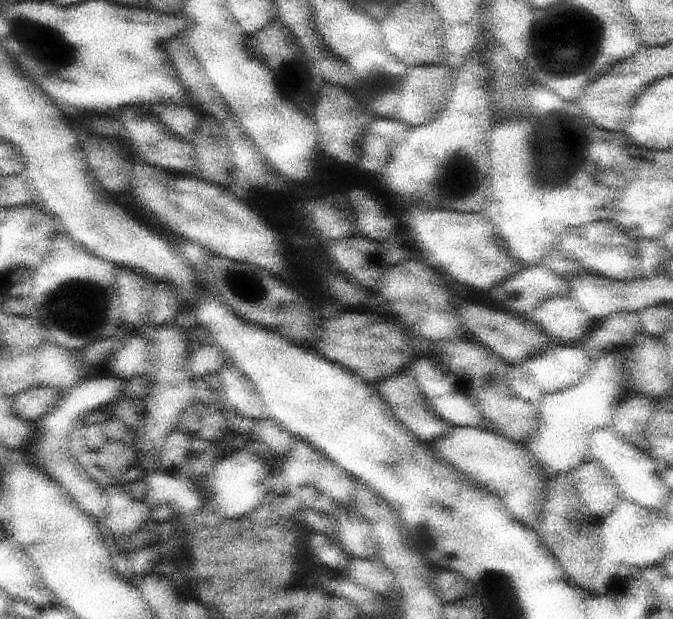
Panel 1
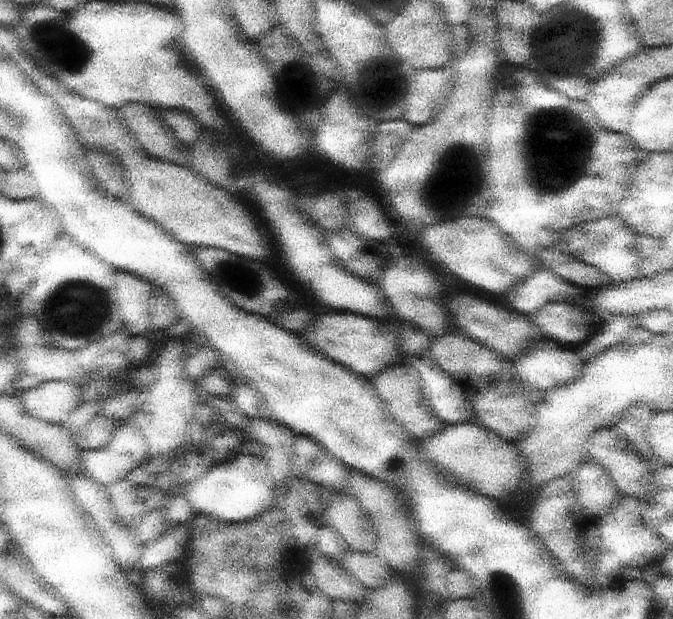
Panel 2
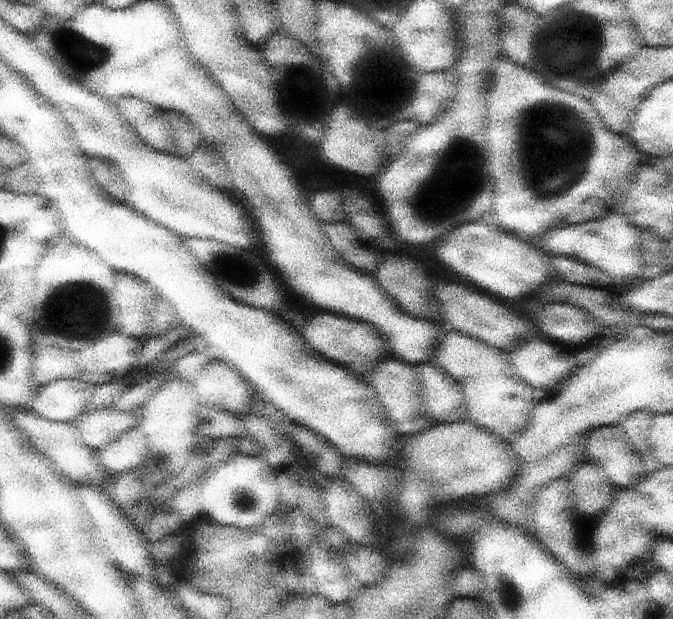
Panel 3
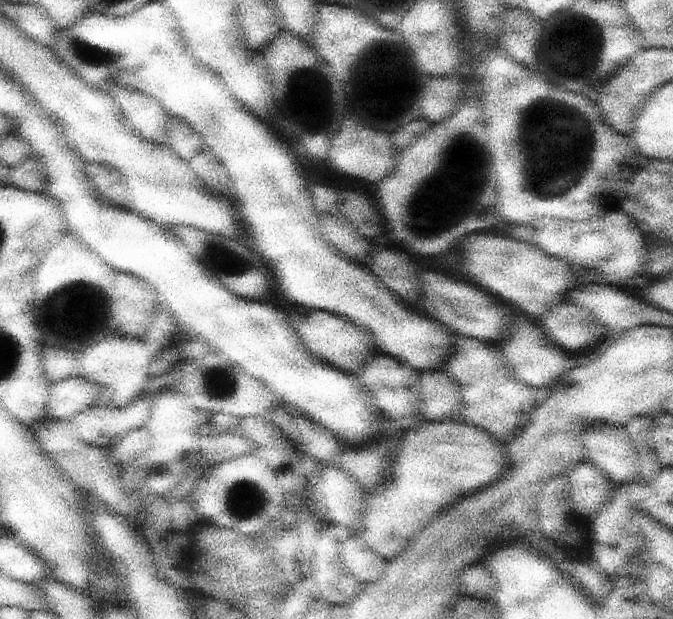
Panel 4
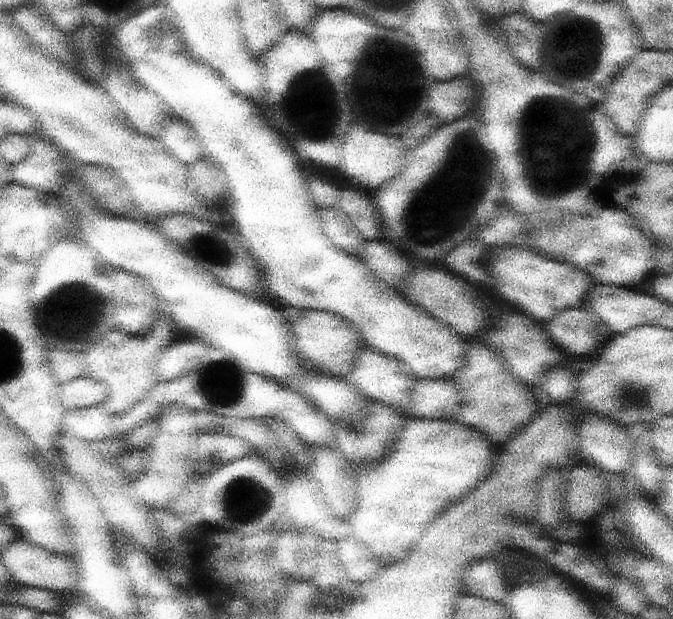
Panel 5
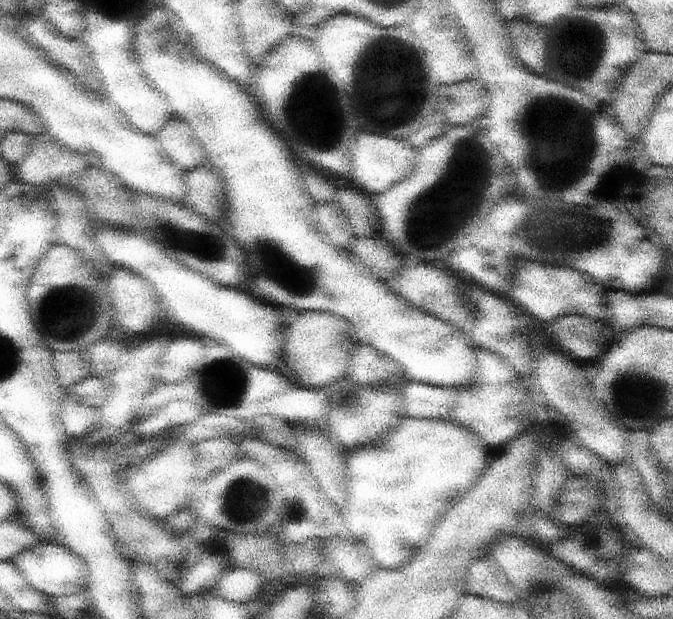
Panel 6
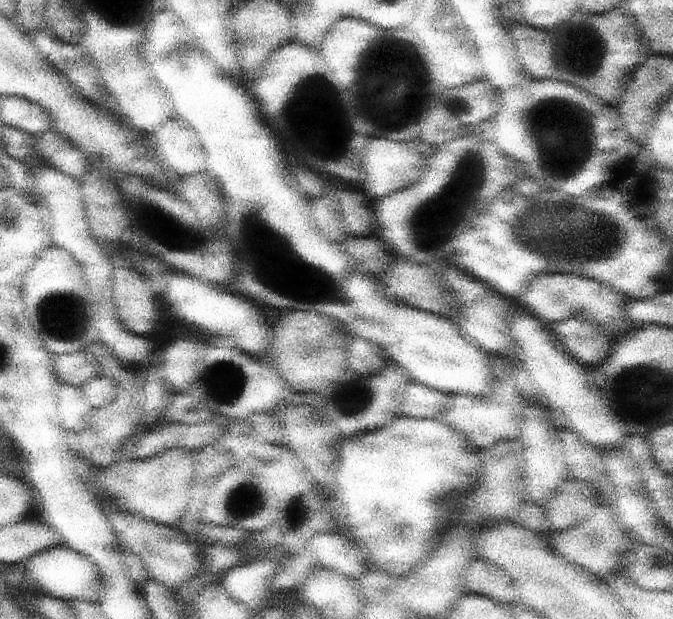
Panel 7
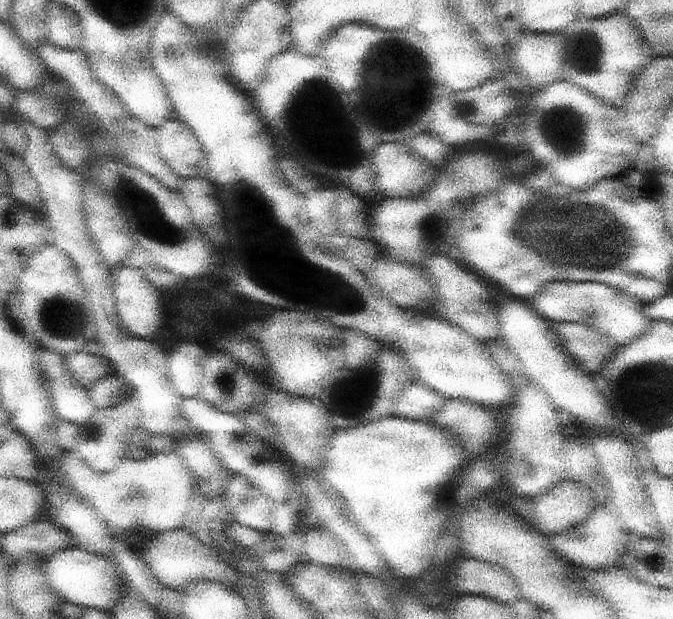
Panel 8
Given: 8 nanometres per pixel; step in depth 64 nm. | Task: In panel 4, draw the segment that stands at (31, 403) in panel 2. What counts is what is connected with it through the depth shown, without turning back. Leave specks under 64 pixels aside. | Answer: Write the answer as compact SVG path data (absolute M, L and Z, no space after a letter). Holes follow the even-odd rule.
M70 378L55 384L54 402L48 404L53 420L65 421L78 410L94 406L102 392L102 386L86 378Z

